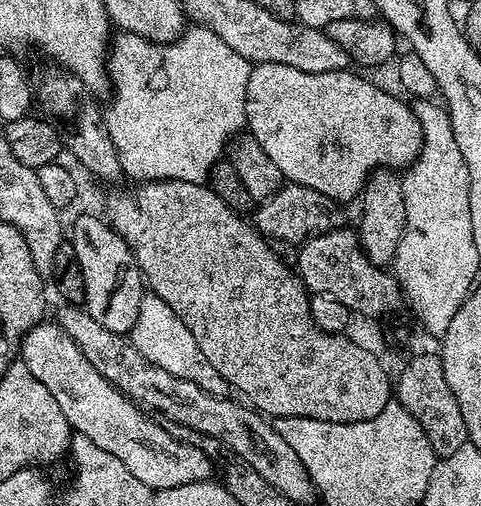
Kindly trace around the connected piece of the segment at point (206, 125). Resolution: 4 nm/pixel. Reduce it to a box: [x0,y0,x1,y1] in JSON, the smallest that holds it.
[104,25,252,183]

